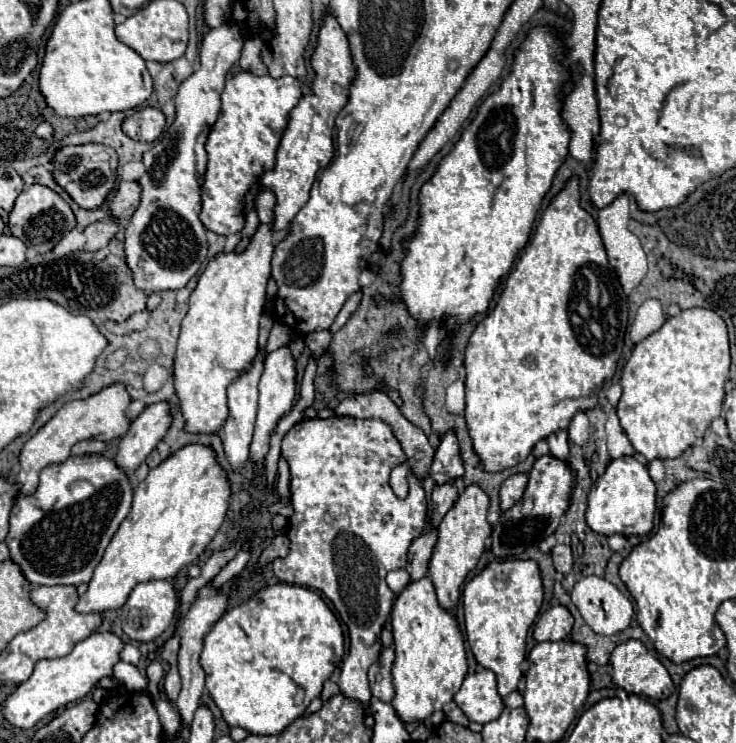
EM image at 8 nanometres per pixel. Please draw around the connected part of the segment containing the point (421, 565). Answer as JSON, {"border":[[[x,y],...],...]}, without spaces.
{"border":[[[427,525],[423,535],[419,539],[415,539],[415,543],[409,547],[407,573],[411,575],[411,581],[419,581],[427,575],[427,565],[429,565],[435,541],[437,541],[437,533]]]}

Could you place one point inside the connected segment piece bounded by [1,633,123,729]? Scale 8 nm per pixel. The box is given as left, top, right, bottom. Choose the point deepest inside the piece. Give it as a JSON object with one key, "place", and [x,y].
{"place":[55,682]}

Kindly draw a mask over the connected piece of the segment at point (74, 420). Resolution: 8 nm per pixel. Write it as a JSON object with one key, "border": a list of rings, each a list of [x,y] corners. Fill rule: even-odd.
{"border":[[[111,385],[99,391],[99,395],[93,395],[83,401],[71,401],[65,403],[55,417],[45,423],[21,449],[19,455],[19,473],[15,475],[15,483],[19,483],[19,495],[33,495],[39,483],[39,473],[41,469],[53,465],[53,463],[63,463],[71,447],[83,439],[99,439],[99,441],[111,441],[115,437],[123,437],[129,431],[129,421],[125,417],[125,411],[129,407],[131,399],[125,391],[125,387]]]}

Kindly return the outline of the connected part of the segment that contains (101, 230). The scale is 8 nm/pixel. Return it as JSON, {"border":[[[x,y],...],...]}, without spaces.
{"border":[[[109,217],[109,219],[103,219],[103,221],[97,221],[97,223],[89,225],[83,231],[83,235],[87,237],[85,251],[103,249],[113,239],[113,235],[117,233],[117,229],[119,229],[119,221],[115,217]]]}

